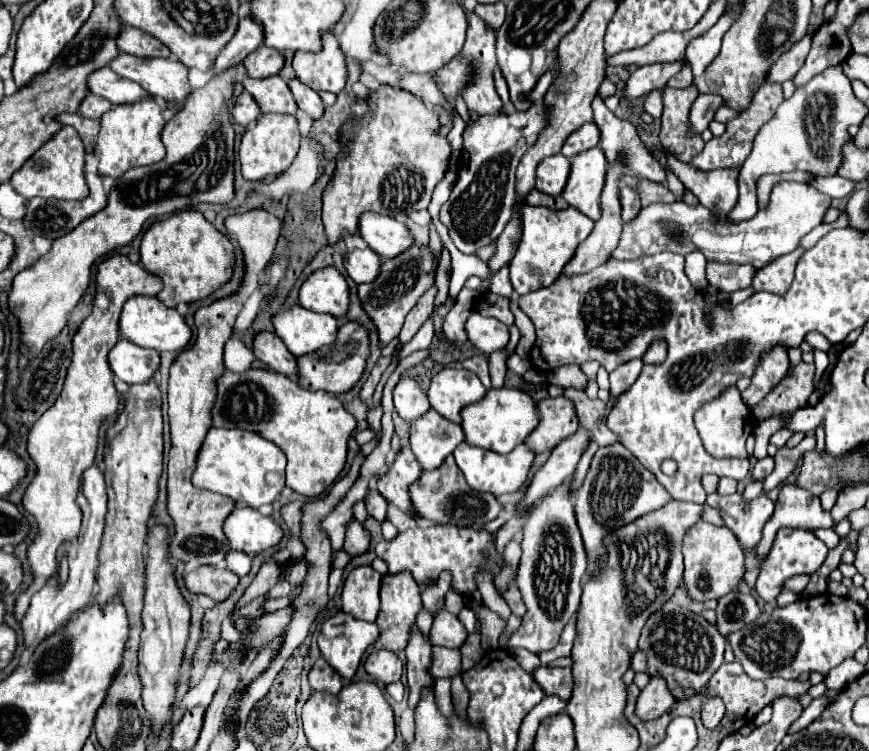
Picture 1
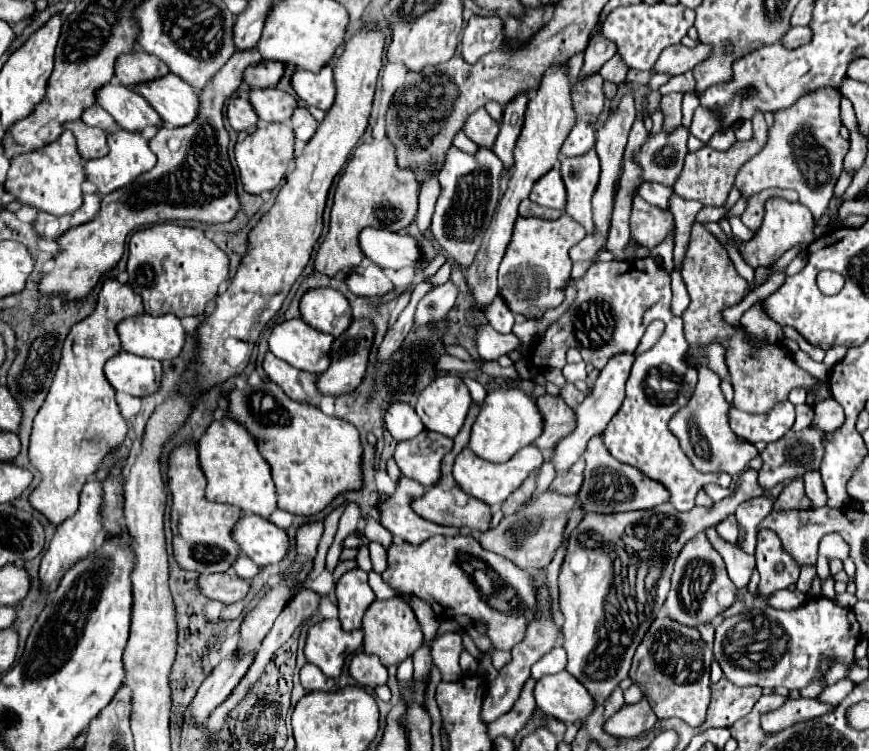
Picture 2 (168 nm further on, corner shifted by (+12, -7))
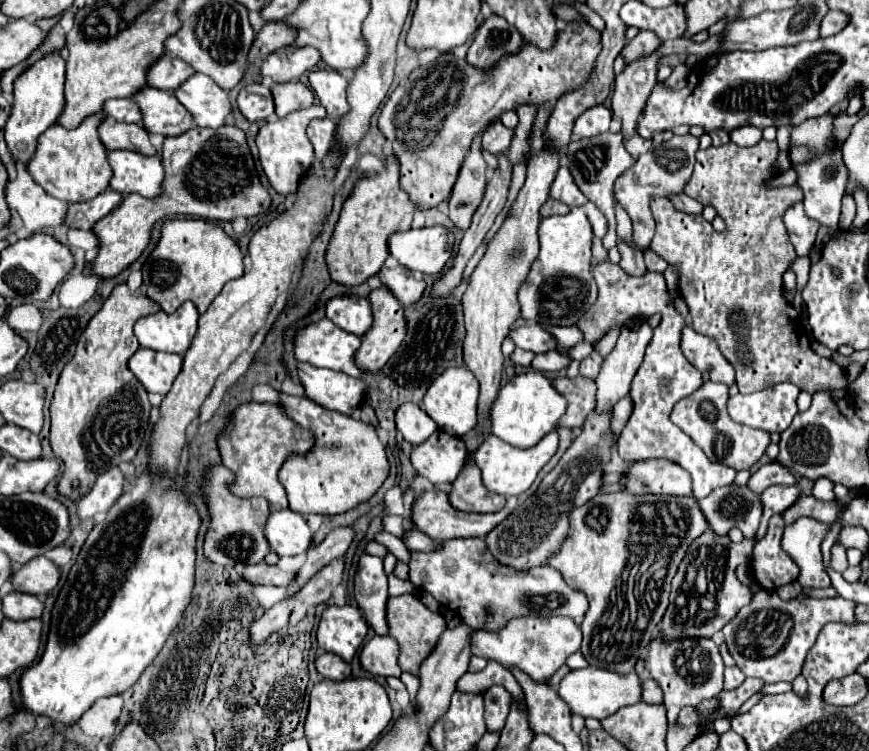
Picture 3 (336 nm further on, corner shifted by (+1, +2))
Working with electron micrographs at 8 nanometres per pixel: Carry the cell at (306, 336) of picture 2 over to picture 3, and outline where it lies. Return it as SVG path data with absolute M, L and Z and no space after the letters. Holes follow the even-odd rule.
M321 319L305 327L295 339L295 357L301 363L313 367L327 367L333 371L343 371L349 377L361 377L363 371L355 365L355 351L359 349L361 339L351 335L329 319Z

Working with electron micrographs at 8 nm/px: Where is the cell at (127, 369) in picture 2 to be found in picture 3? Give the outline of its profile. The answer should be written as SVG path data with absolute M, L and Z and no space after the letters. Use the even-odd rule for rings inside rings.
M139 349L129 359L129 369L143 383L149 393L167 395L175 377L181 371L181 355L173 353L155 353L151 349Z

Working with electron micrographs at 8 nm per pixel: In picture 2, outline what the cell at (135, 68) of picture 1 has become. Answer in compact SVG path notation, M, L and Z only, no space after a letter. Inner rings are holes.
M166 74L164 78L154 78L144 86L134 86L134 90L150 102L150 106L160 114L162 122L168 126L184 126L196 118L198 98L192 86L188 86L176 74Z

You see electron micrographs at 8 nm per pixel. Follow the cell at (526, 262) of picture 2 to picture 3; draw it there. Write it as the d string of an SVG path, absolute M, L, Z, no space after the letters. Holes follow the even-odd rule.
M591 202L581 207L571 209L563 217L545 217L539 225L539 243L541 251L527 281L519 289L521 317L539 325L553 327L571 327L591 305L597 301L597 285L591 273L591 243L593 229L587 219L585 207L591 207Z

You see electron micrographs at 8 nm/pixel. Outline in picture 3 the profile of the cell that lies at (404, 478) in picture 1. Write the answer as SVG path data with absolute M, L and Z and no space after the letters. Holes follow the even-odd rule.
M425 491L415 503L413 503L413 523L419 531L427 533L433 539L439 541L449 541L449 539L467 539L467 537L485 537L495 525L499 525L505 517L509 515L509 509L497 511L497 513L463 513L451 507L449 499L445 493L435 493L435 491Z

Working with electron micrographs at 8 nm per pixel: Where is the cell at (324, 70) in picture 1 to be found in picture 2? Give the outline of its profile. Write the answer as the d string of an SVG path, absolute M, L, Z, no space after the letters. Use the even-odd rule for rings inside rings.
M330 64L322 66L318 74L308 72L304 68L296 68L290 78L290 84L294 92L298 94L298 98L304 100L306 104L318 106L322 110L330 110L334 102L334 94L336 94L334 70Z

